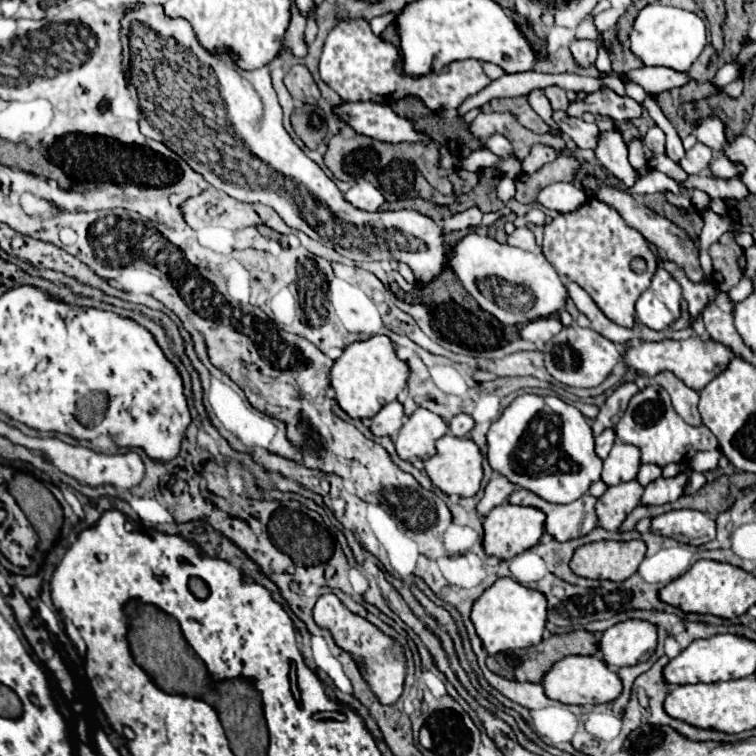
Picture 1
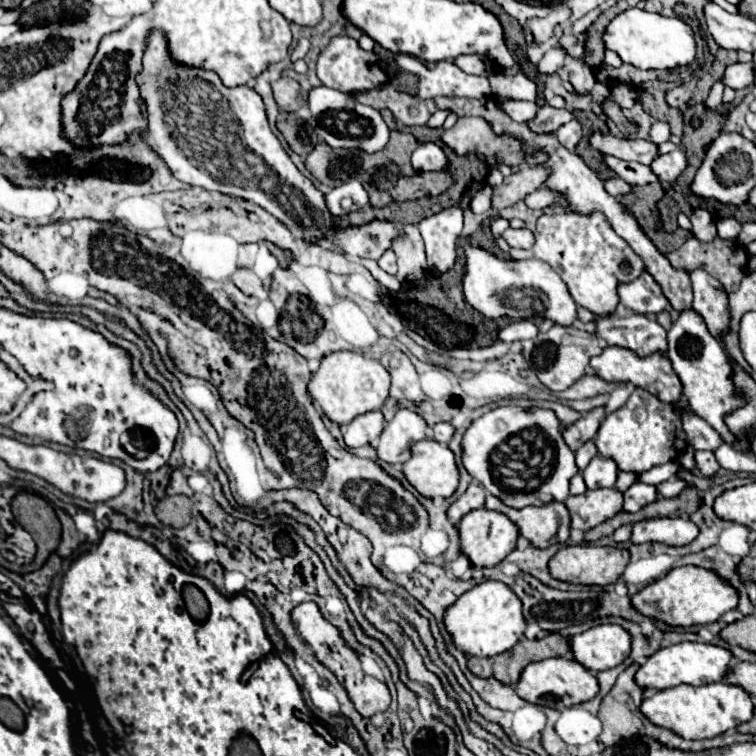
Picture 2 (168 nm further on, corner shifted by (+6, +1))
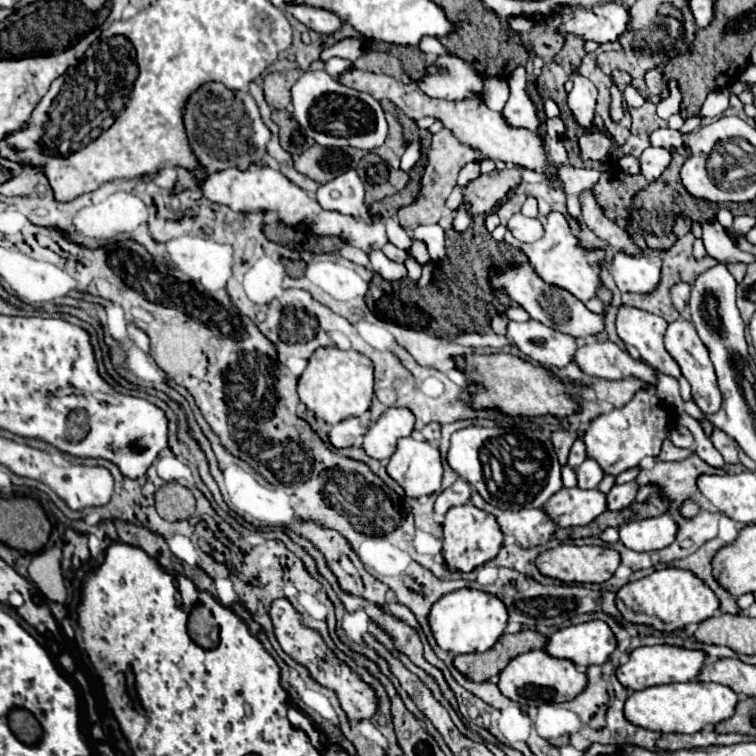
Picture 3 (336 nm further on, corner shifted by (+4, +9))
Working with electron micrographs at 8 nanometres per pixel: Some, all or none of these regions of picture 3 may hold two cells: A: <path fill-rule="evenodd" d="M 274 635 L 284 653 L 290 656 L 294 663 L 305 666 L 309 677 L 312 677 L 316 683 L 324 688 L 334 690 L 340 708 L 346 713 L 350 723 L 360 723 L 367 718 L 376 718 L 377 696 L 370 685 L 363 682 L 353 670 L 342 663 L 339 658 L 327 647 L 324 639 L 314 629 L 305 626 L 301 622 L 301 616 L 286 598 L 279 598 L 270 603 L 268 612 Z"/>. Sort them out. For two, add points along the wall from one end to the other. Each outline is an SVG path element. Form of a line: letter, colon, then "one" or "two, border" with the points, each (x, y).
A: one

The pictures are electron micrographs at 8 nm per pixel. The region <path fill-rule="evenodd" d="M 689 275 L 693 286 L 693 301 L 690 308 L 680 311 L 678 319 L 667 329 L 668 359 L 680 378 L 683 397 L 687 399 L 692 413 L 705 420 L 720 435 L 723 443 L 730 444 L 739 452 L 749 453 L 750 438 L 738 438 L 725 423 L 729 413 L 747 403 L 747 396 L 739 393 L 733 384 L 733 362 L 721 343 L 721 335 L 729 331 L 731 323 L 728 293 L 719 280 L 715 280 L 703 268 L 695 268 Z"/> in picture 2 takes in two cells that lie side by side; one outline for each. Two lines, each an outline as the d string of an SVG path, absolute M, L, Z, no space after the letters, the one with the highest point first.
M695 268L689 272L693 286L691 308L705 321L712 336L721 339L721 335L729 331L731 315L728 307L728 293L703 268Z
M693 309L680 311L678 319L667 329L668 359L672 369L679 376L683 386L683 397L687 399L692 413L700 416L720 435L723 443L730 444L739 452L749 453L750 438L738 438L729 431L725 417L742 408L747 403L747 396L737 391L733 384L733 362L729 359L721 339L710 334L705 321Z

